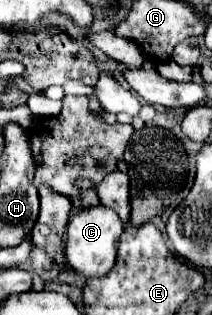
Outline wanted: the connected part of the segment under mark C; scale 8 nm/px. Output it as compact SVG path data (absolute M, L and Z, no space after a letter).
M95 205L71 215L67 225L67 241L65 251L71 267L85 277L99 277L111 271L117 257L117 243L123 233L123 221L113 213L113 209L105 205Z

